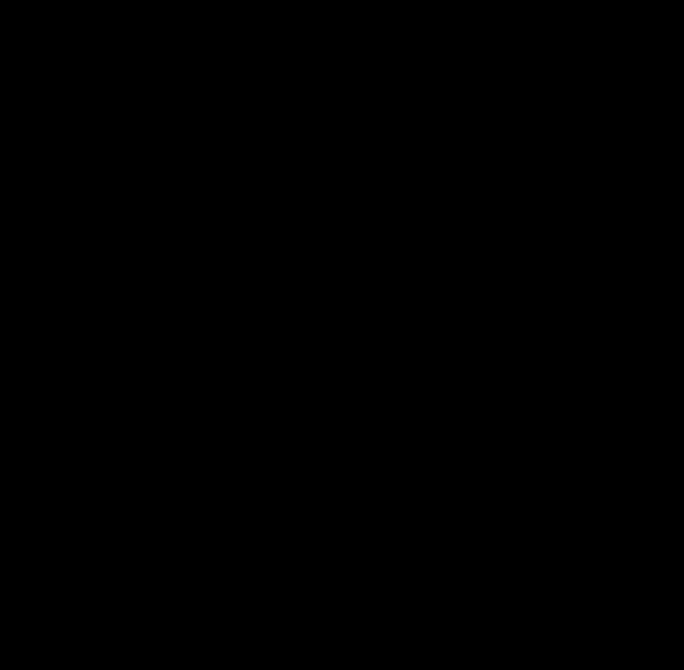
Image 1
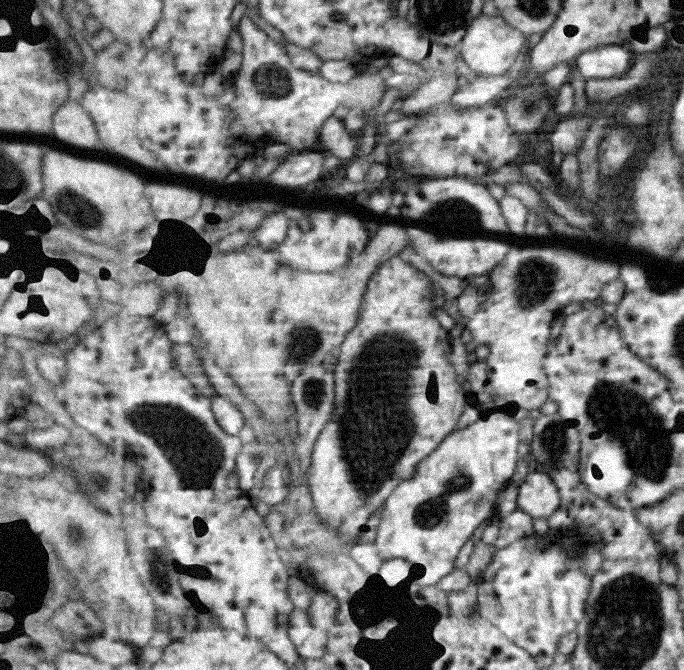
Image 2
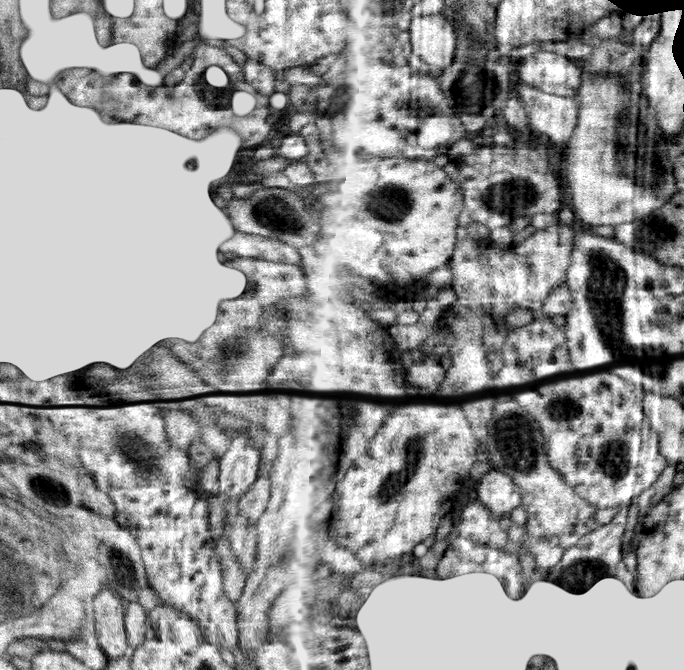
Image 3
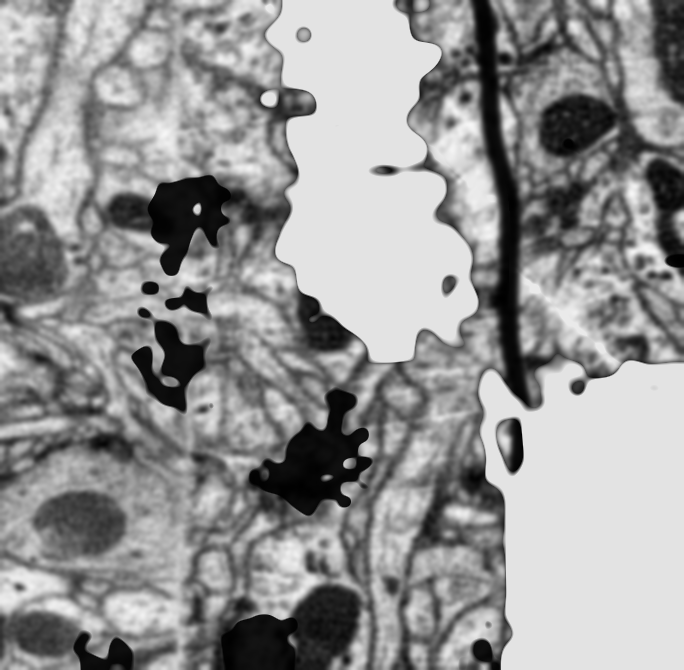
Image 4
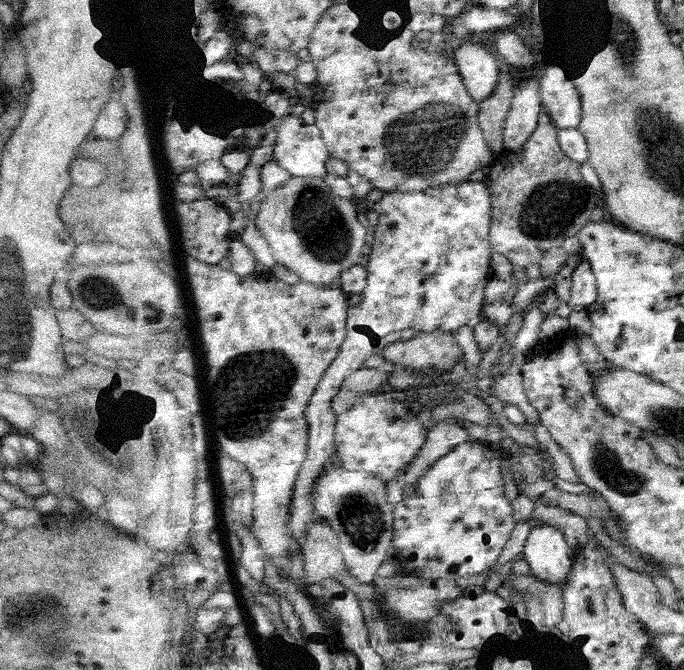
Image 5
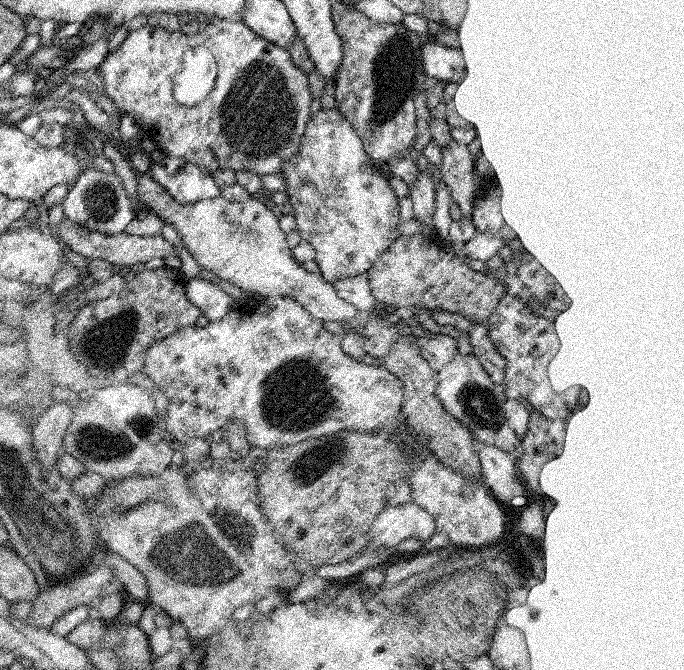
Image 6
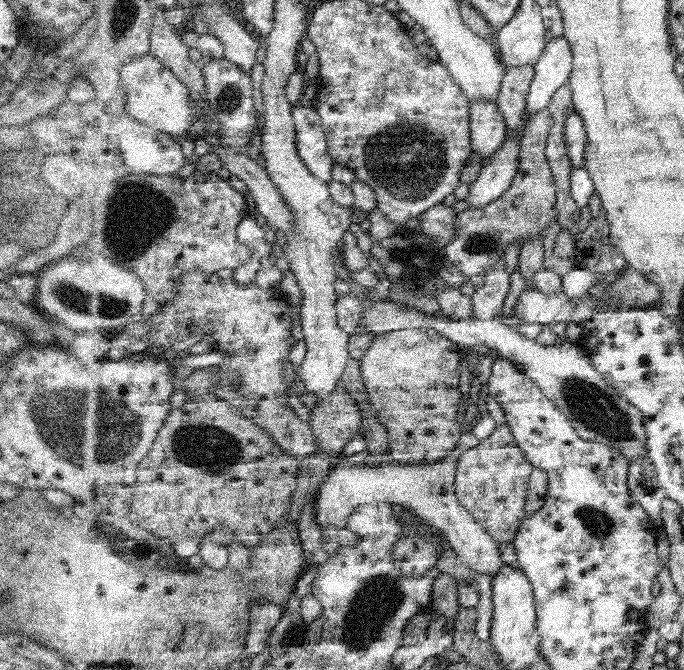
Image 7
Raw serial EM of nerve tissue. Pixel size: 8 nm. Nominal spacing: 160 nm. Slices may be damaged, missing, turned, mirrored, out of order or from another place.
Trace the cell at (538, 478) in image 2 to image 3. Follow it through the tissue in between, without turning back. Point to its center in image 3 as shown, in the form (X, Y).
(500, 494)

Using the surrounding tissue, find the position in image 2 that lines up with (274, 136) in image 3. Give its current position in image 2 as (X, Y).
(330, 139)

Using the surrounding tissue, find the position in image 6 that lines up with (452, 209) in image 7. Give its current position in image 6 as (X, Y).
(326, 125)

